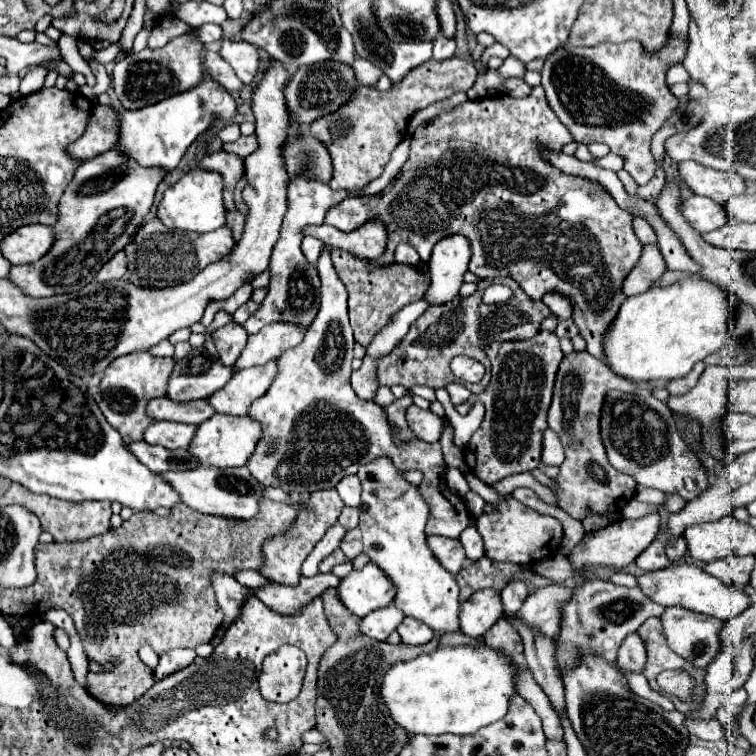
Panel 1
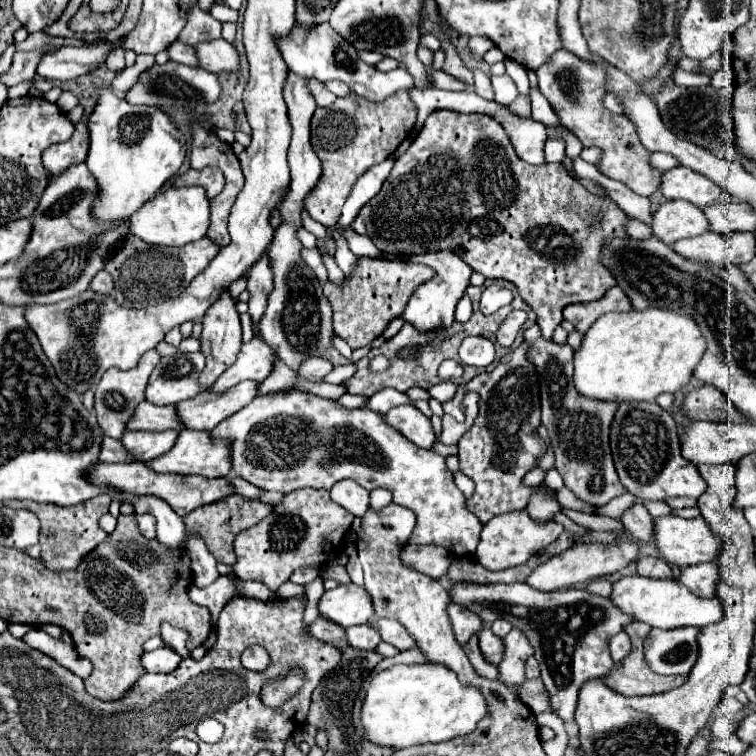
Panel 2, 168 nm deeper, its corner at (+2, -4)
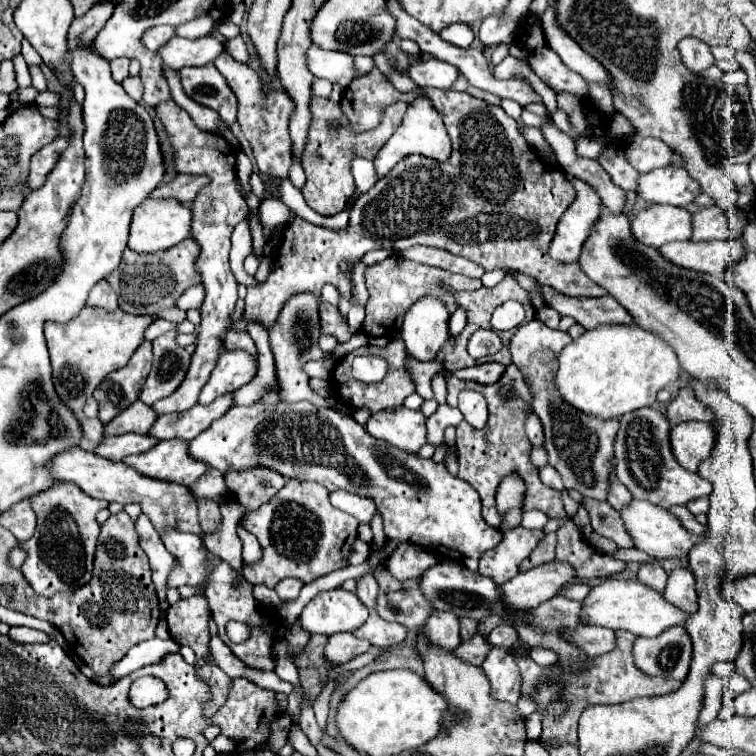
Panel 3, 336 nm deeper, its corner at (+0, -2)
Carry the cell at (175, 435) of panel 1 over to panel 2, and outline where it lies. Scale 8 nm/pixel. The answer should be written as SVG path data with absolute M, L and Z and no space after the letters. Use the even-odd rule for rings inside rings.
M176 430L164 432L126 432L120 442L126 452L130 452L138 462L148 462L152 458L168 452L178 438Z

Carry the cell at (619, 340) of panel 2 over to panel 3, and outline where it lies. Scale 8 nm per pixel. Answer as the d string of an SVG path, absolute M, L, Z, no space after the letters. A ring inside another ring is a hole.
M604 324L594 330L586 330L580 338L572 340L558 356L560 370L556 374L556 386L568 404L580 408L582 412L590 412L600 418L620 418L634 408L652 406L656 402L656 394L668 384L676 382L682 374L682 366L674 348L662 340L658 334L640 328L638 324Z

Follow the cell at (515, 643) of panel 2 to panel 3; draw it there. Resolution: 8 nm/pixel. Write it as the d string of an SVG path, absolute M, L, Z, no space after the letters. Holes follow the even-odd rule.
M492 648L488 654L488 660L482 664L490 686L492 686L492 696L498 700L508 700L510 704L516 704L520 698L520 674L516 668L516 660L512 650L508 648Z

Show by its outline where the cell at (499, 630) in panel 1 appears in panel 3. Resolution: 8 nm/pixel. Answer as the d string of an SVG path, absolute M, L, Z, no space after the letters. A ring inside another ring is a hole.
M480 632L474 634L468 642L462 642L458 648L454 648L456 656L460 656L462 660L466 660L474 666L482 666L488 652L490 652L490 642L488 642L488 638L480 636Z

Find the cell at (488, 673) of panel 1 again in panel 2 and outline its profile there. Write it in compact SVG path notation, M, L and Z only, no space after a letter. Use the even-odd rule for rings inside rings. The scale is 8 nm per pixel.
M426 662L426 664L412 664L412 666L398 664L378 672L366 692L360 722L364 728L366 740L388 748L408 748L408 746L426 744L426 742L446 742L456 736L470 734L486 714L488 714L488 708L484 704L484 696L476 688L464 686L456 678L456 674L446 666Z

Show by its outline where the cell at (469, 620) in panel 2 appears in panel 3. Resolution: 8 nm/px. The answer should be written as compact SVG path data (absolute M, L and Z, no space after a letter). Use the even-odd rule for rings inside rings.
M434 610L426 624L426 636L442 648L456 648L460 644L460 618L452 612Z

